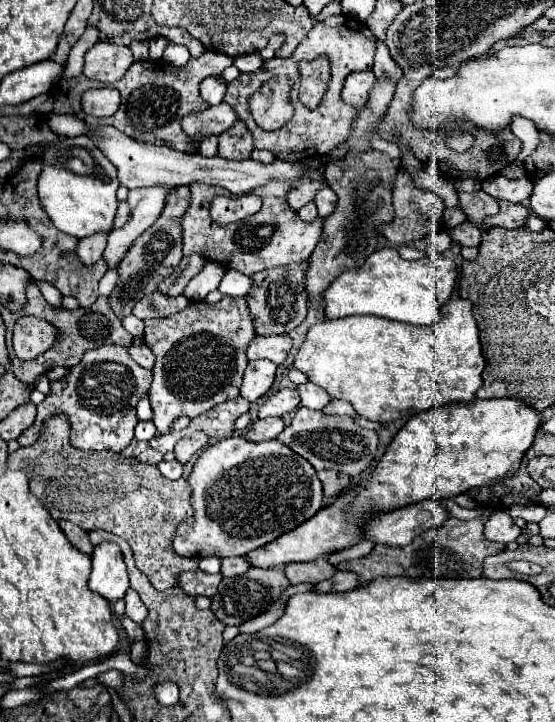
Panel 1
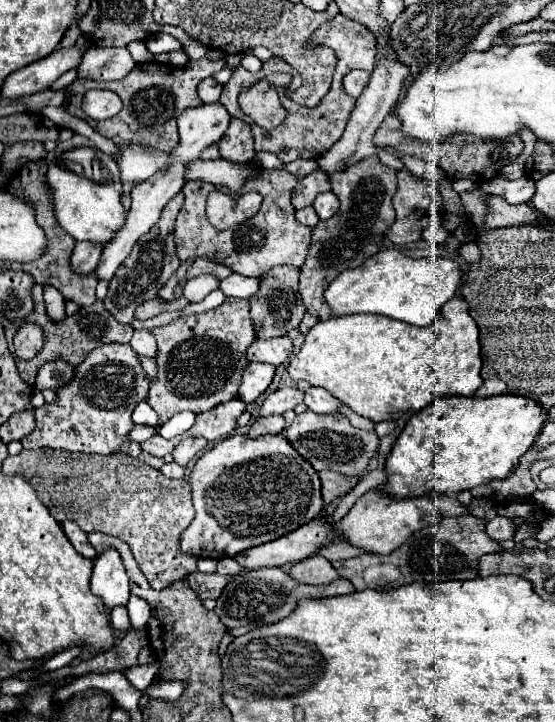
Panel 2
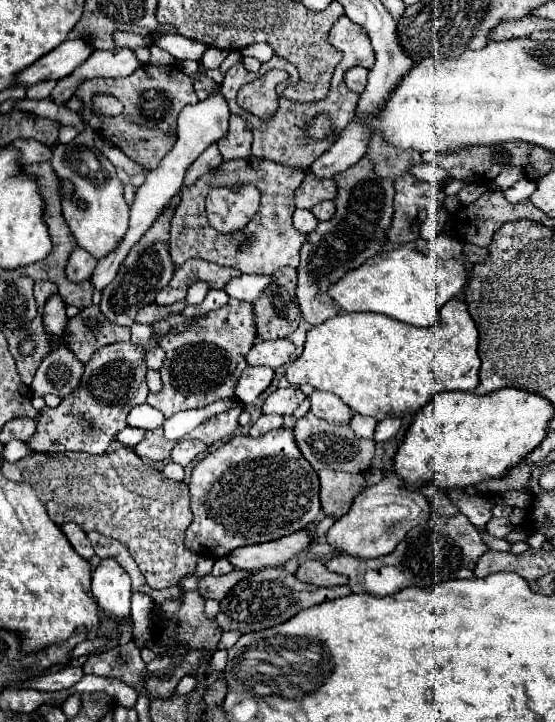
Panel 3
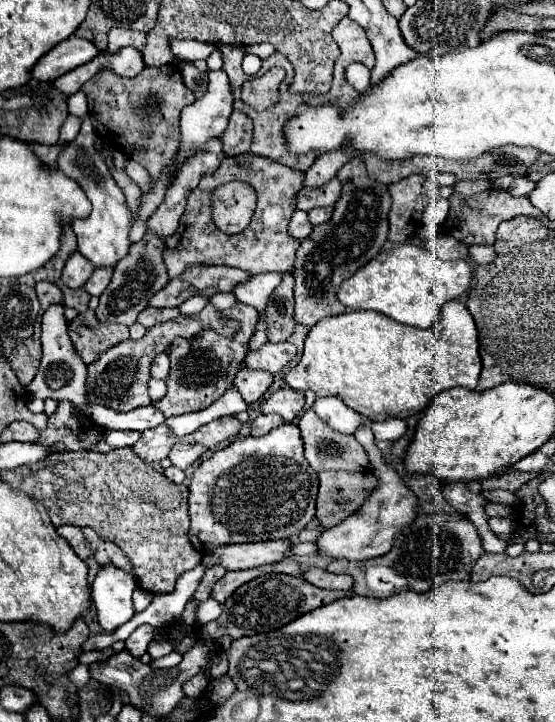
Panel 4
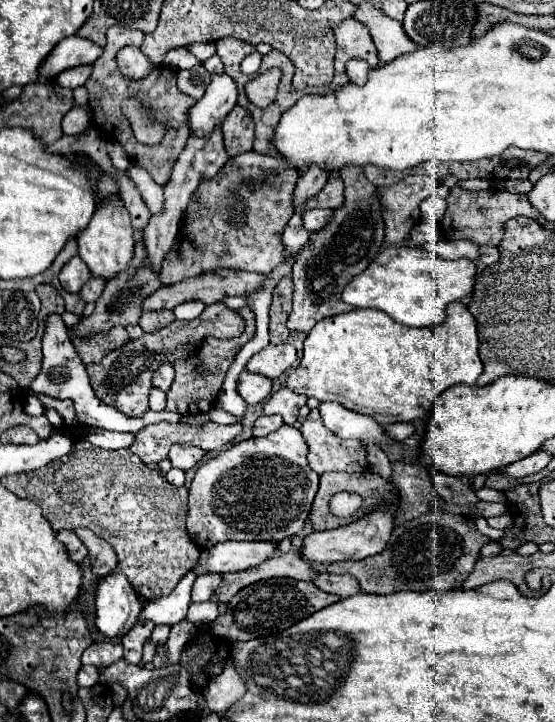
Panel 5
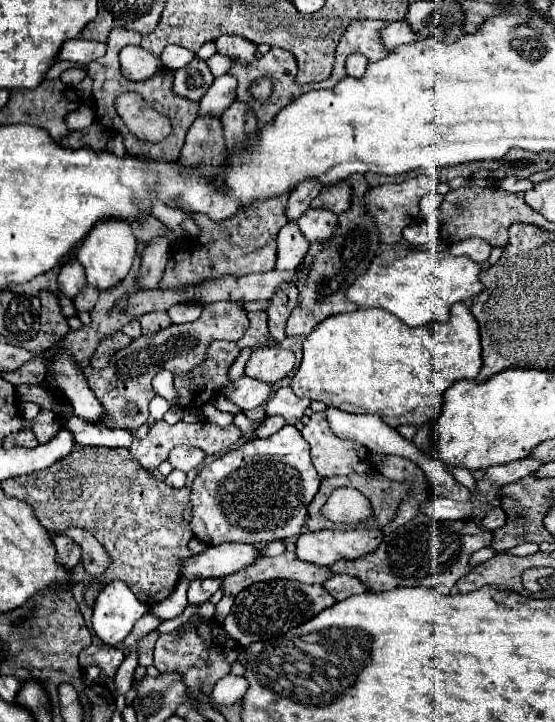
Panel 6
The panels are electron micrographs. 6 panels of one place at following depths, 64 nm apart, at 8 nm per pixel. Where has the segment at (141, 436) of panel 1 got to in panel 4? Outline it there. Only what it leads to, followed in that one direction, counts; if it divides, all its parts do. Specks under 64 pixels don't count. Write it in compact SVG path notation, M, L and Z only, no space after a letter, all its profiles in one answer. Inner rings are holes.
M108 430L102 434L102 442L108 444L110 448L126 448L126 446L134 446L134 442L140 438L138 432L116 432L116 430Z

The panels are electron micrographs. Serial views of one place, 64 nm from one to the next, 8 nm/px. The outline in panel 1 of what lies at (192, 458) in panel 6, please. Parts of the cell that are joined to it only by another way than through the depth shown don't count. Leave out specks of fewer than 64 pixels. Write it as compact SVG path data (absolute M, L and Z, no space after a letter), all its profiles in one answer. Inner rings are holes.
M194 432L186 438L182 438L176 448L174 448L174 456L180 464L186 464L194 454L198 454L204 446L208 444L208 436L204 432Z

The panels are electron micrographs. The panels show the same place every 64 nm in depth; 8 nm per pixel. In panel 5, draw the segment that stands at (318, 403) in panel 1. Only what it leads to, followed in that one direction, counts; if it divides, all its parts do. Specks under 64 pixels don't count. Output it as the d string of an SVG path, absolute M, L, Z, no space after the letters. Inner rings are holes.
M322 402L320 414L322 414L324 426L340 438L368 440L368 442L374 442L376 446L392 442L392 438L372 416L346 410L344 406L338 406L338 402Z

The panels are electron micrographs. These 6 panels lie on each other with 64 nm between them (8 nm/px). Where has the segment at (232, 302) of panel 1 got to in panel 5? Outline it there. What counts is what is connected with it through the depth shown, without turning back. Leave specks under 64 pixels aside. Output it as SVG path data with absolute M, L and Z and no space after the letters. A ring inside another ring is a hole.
M242 308L238 310L240 316L246 320L246 330L242 336L238 338L232 338L232 340L218 340L218 338L206 338L204 344L200 346L200 350L188 358L186 362L176 362L174 364L174 370L176 370L176 378L172 382L172 388L168 392L168 402L166 402L166 410L172 410L172 412L178 412L180 416L196 416L200 412L208 412L220 390L222 390L222 382L224 382L224 376L230 368L230 364L234 362L238 350L256 334L256 316L250 308Z

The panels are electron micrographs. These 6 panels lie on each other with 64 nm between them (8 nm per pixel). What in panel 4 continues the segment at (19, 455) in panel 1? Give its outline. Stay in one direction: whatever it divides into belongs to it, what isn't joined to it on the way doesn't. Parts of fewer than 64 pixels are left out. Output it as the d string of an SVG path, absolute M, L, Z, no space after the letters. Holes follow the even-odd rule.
M118 448L106 454L92 450L78 452L60 452L48 456L44 462L22 466L18 470L4 470L2 480L16 490L26 492L28 496L42 502L48 510L48 516L54 528L64 524L72 526L90 526L98 536L114 542L122 548L132 564L134 578L138 586L150 594L168 594L174 590L178 576L192 570L201 563L202 554L195 550L188 534L188 488L182 484L170 482L162 472L140 460L132 448Z

